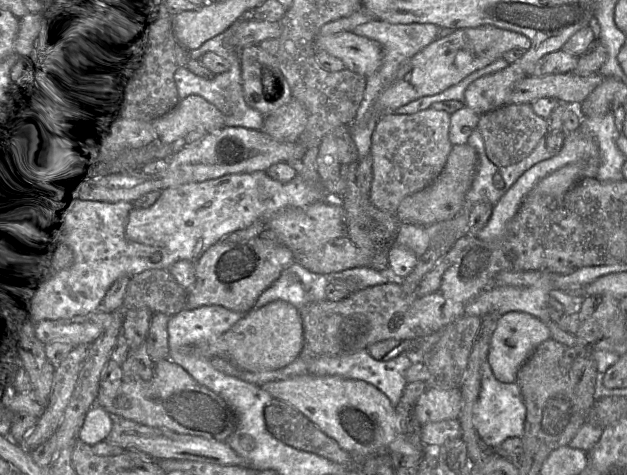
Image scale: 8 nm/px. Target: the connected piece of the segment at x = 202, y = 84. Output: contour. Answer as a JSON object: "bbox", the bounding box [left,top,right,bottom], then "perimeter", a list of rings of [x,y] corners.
{"bbox":[174,23,266,130],"perimeter":[[[236,23],[230,26],[225,32],[204,42],[196,50],[188,51],[189,59],[193,60],[199,60],[204,53],[212,52],[217,54],[229,62],[230,68],[228,71],[217,74],[211,79],[205,79],[194,75],[187,68],[181,67],[174,73],[174,83],[176,85],[179,100],[191,95],[200,96],[223,113],[225,127],[243,127],[251,130],[261,130],[266,116],[251,108],[246,103],[241,79],[240,53],[229,47],[229,38],[235,29]]]}

